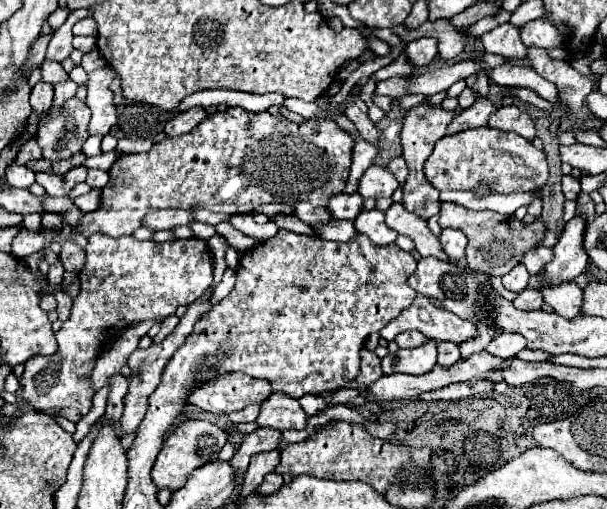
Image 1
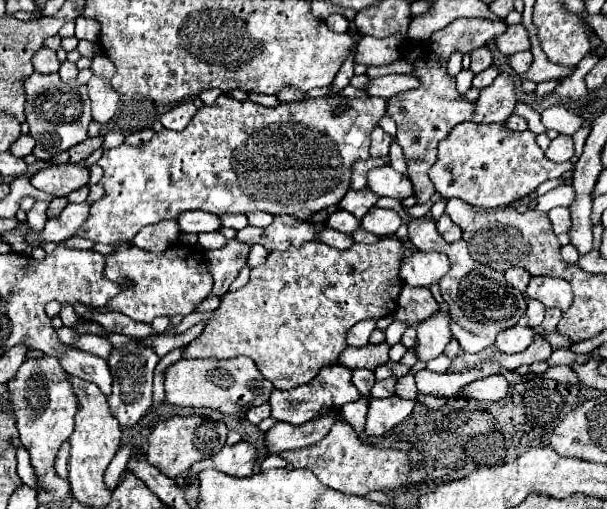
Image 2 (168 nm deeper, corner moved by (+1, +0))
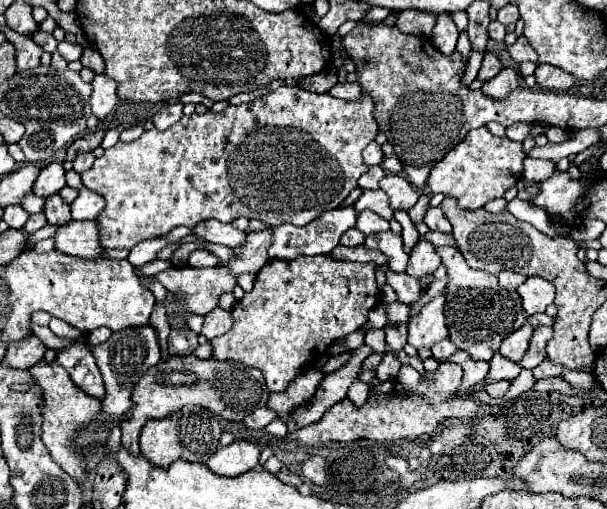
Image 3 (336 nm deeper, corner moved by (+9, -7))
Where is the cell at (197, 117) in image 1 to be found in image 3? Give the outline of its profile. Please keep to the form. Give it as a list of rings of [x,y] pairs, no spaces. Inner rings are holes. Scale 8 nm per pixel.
[[[175,102],[175,104],[165,104],[159,108],[159,112],[153,116],[153,124],[157,130],[167,130],[171,128],[175,122],[179,122],[183,116],[183,104]]]

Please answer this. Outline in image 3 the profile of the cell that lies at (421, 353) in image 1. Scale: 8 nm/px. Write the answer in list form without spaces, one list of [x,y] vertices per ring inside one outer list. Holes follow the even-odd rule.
[[[441,292],[431,302],[427,302],[419,310],[419,314],[409,320],[409,324],[407,324],[407,330],[409,330],[407,342],[411,346],[415,346],[417,350],[421,346],[431,348],[435,342],[449,336],[443,306],[445,306],[445,292]]]

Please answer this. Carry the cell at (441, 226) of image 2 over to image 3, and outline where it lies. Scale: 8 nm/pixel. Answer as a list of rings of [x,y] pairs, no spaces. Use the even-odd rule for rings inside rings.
[[[429,206],[429,210],[425,212],[425,220],[423,220],[423,222],[429,226],[429,230],[451,232],[451,224],[449,224],[449,220],[445,218],[445,214],[443,214],[441,206],[437,206],[437,208]]]

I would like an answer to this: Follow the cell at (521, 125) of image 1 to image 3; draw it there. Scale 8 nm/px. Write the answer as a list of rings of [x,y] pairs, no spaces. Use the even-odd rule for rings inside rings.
[[[513,124],[507,128],[507,138],[515,142],[523,142],[525,138],[531,136],[531,126],[529,124]]]

